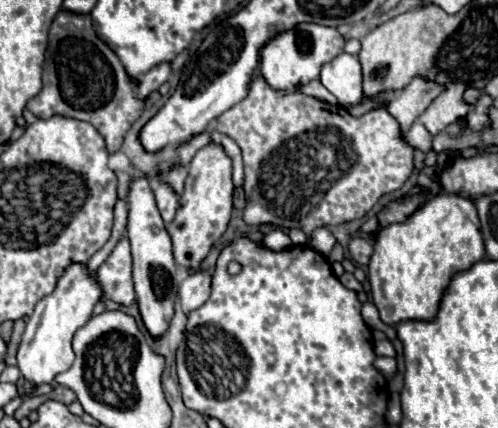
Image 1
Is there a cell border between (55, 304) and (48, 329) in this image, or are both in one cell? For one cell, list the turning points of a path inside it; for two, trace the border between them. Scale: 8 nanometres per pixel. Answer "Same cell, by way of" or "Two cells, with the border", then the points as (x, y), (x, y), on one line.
Same cell, by way of (52, 316)

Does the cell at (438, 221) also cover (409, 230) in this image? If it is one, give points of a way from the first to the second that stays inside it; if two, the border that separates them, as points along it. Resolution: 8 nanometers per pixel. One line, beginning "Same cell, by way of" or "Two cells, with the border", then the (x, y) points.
Same cell, by way of (424, 220)

